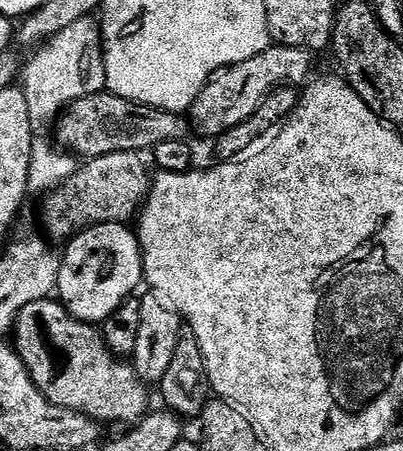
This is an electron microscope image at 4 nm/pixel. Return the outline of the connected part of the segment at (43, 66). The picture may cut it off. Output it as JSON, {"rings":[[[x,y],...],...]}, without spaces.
{"rings":[[[94,16],[77,19],[65,27],[38,50],[31,62],[26,62],[21,73],[21,88],[29,107],[32,134],[50,134],[59,114],[71,102],[85,99],[85,95],[104,92],[107,84],[103,62],[103,32]]]}

